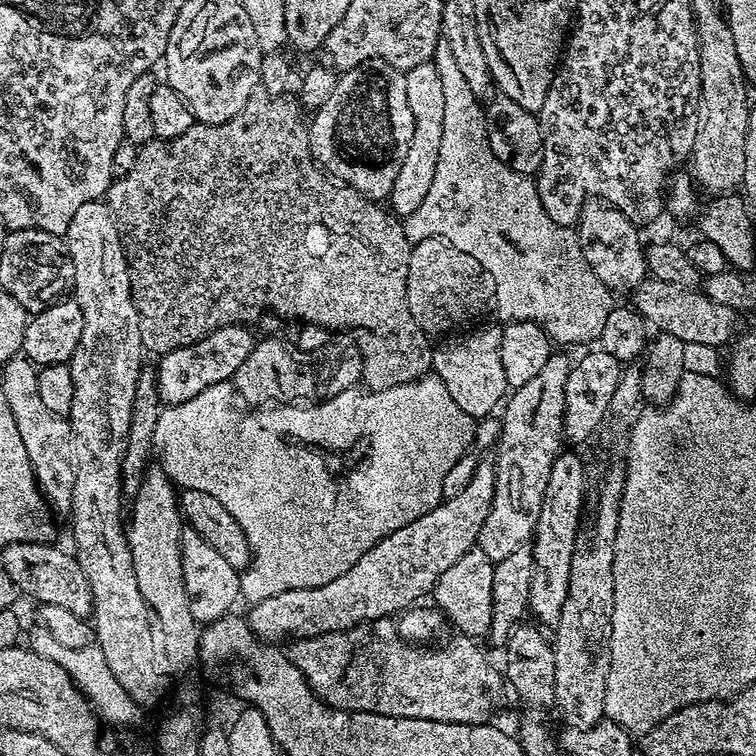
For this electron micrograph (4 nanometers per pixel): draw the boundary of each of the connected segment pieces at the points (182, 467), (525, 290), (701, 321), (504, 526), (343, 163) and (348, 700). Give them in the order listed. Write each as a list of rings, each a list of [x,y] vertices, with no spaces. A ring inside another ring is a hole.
[[[429,374],[423,376],[421,380],[415,380],[410,384],[403,384],[402,386],[394,386],[393,388],[387,388],[381,392],[374,392],[371,390],[353,390],[350,392],[343,392],[337,396],[328,396],[324,398],[321,404],[316,404],[313,408],[304,408],[308,406],[264,406],[259,410],[248,410],[252,412],[244,412],[240,416],[240,412],[236,408],[232,408],[232,396],[234,392],[227,383],[212,385],[206,390],[202,390],[194,398],[190,398],[189,401],[182,402],[180,405],[174,405],[172,407],[165,407],[160,413],[158,418],[158,426],[154,430],[154,445],[158,449],[158,456],[160,452],[160,464],[159,467],[166,473],[168,479],[172,481],[173,485],[177,489],[183,490],[186,488],[193,488],[199,492],[205,492],[210,498],[216,498],[218,502],[226,509],[230,514],[230,518],[234,518],[234,522],[242,528],[242,534],[246,536],[246,542],[250,546],[252,551],[252,561],[248,564],[248,567],[240,572],[240,594],[243,599],[247,601],[249,605],[257,604],[262,602],[266,598],[274,598],[276,594],[282,594],[288,590],[306,590],[307,588],[318,588],[320,586],[326,586],[328,582],[334,582],[336,578],[342,574],[346,574],[348,570],[368,550],[370,550],[376,543],[382,538],[386,538],[390,534],[394,534],[396,530],[402,530],[402,526],[406,526],[410,522],[414,522],[412,516],[415,518],[422,518],[422,514],[426,514],[424,508],[430,510],[428,504],[438,506],[441,502],[442,481],[446,478],[446,474],[449,473],[450,468],[457,464],[461,458],[473,447],[474,437],[476,435],[476,424],[474,423],[473,417],[467,416],[462,410],[458,410],[458,402],[454,402],[454,398],[450,398],[449,392],[446,390],[446,386],[442,386],[442,382],[435,374]]]
[[[442,38],[440,39],[436,47],[434,62],[438,66],[438,75],[442,81],[442,95],[446,105],[442,121],[442,150],[438,150],[438,170],[434,170],[434,182],[430,185],[430,191],[427,192],[425,200],[422,201],[422,206],[418,206],[418,210],[414,210],[414,214],[410,214],[403,221],[404,233],[406,233],[408,239],[413,242],[425,240],[426,238],[444,240],[450,246],[462,250],[462,254],[470,254],[470,258],[477,260],[477,262],[488,271],[496,287],[494,312],[497,312],[497,314],[501,316],[501,321],[529,320],[530,322],[534,322],[540,325],[544,333],[555,341],[557,345],[586,343],[588,340],[588,332],[592,332],[592,334],[599,333],[602,322],[604,321],[604,316],[610,314],[610,310],[614,307],[614,300],[612,300],[613,293],[590,270],[590,266],[586,262],[586,258],[580,249],[580,242],[576,239],[575,235],[573,235],[569,229],[560,227],[559,224],[556,224],[548,217],[546,210],[542,206],[542,198],[538,198],[535,179],[510,170],[505,164],[498,162],[498,158],[494,158],[494,150],[490,150],[488,131],[484,125],[485,105],[482,103],[481,97],[476,96],[474,90],[470,90],[470,86],[466,83],[466,78],[459,72],[454,54],[450,50],[450,42],[446,42]]]
[[[646,278],[634,289],[634,296],[634,307],[643,320],[648,321],[657,333],[674,334],[674,338],[686,346],[697,344],[700,348],[716,348],[719,344],[727,345],[737,335],[738,313],[730,306],[722,306],[722,302],[710,302],[702,290]]]
[[[554,354],[546,366],[542,366],[541,372],[530,378],[526,386],[518,386],[503,405],[500,439],[494,445],[494,502],[476,539],[482,554],[494,562],[510,558],[514,550],[525,547],[532,539],[532,531],[538,522],[538,510],[542,510],[542,494],[546,494],[546,482],[550,482],[552,463],[565,443],[564,407],[569,369],[570,360]]]
[[[381,60],[347,69],[337,79],[334,94],[322,102],[308,124],[308,141],[317,165],[331,179],[377,202],[387,201],[394,190],[412,135],[414,118],[406,102],[404,72]]]
[[[391,619],[378,620],[371,627],[351,632],[337,632],[314,640],[296,640],[291,645],[290,660],[303,673],[308,687],[318,700],[337,712],[369,712],[394,720],[429,720],[452,725],[487,725],[500,700],[500,680],[486,653],[475,640],[459,634],[445,648],[419,656],[398,635]]]

